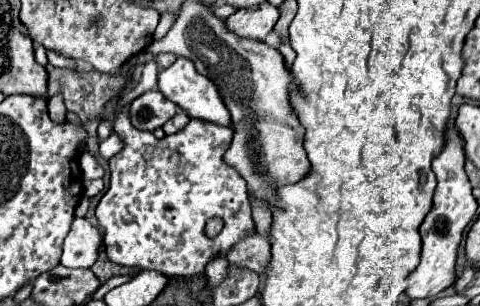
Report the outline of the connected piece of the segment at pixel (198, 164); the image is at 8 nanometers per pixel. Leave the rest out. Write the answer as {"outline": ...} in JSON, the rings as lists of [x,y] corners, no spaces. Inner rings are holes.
{"outline":[[[129,83],[119,91],[119,95],[109,99],[101,115],[101,121],[111,121],[113,133],[117,133],[123,141],[123,149],[109,159],[111,185],[95,209],[95,217],[103,229],[105,253],[113,263],[137,269],[163,271],[169,277],[203,275],[207,263],[213,257],[217,257],[219,253],[227,255],[233,245],[237,245],[241,239],[255,231],[245,181],[235,169],[229,169],[229,165],[225,165],[223,161],[223,153],[229,149],[233,129],[225,125],[213,125],[211,121],[203,119],[191,119],[185,129],[157,139],[151,131],[141,131],[133,127],[129,117],[129,105],[121,105],[121,97],[127,91],[131,91]],[[209,217],[221,217],[225,221],[223,235],[217,235],[213,239],[203,235],[203,227]]]}

